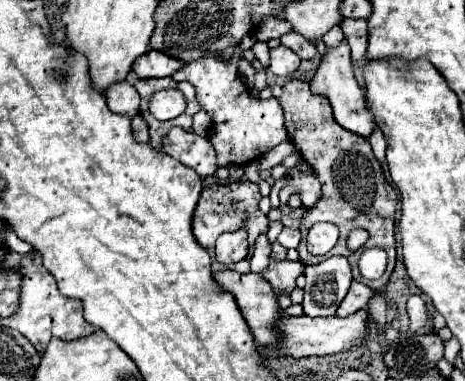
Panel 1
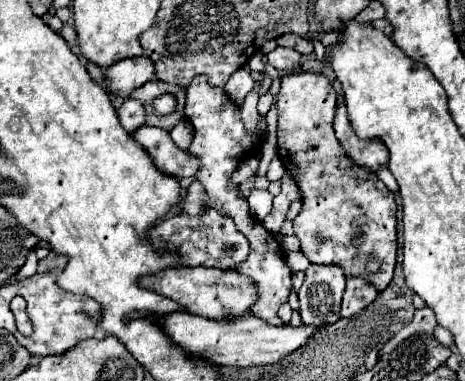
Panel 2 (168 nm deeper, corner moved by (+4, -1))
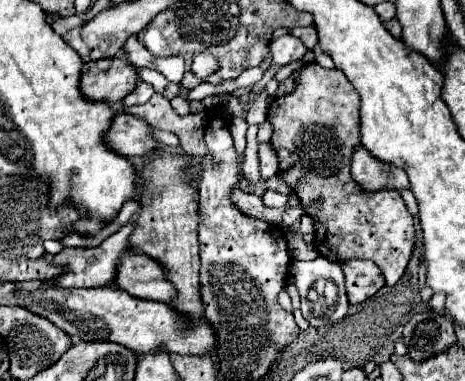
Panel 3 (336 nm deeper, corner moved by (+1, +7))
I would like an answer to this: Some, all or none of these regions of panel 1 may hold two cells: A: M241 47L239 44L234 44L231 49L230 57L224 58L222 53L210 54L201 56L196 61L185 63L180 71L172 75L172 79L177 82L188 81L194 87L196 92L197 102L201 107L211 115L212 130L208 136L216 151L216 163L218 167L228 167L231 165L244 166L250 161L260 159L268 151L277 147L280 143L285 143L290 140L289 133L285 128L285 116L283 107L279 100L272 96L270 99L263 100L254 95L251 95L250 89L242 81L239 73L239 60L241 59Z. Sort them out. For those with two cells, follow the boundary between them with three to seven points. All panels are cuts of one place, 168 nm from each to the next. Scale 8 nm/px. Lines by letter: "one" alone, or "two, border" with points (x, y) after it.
A: one

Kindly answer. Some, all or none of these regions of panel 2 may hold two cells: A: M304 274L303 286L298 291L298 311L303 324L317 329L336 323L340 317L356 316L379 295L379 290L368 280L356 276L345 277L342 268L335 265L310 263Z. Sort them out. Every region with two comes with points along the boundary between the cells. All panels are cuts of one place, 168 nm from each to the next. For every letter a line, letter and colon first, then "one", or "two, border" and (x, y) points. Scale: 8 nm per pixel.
A: two, border (346, 277), (339, 308), (340, 316)

